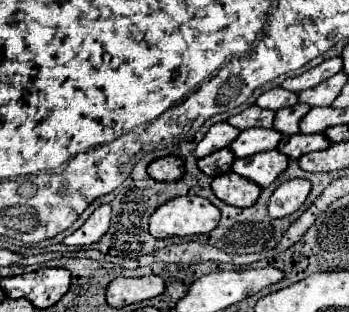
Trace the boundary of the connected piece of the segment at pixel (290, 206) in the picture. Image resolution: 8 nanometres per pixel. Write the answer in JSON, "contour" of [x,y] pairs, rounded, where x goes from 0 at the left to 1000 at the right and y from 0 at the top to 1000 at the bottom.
{"contour":[[[842,571],[842,577],[802,590],[768,647],[774,692],[814,699],[814,692],[831,692],[837,679],[860,673],[888,622],[888,603],[894,603],[888,583],[865,577],[865,571]]]}

